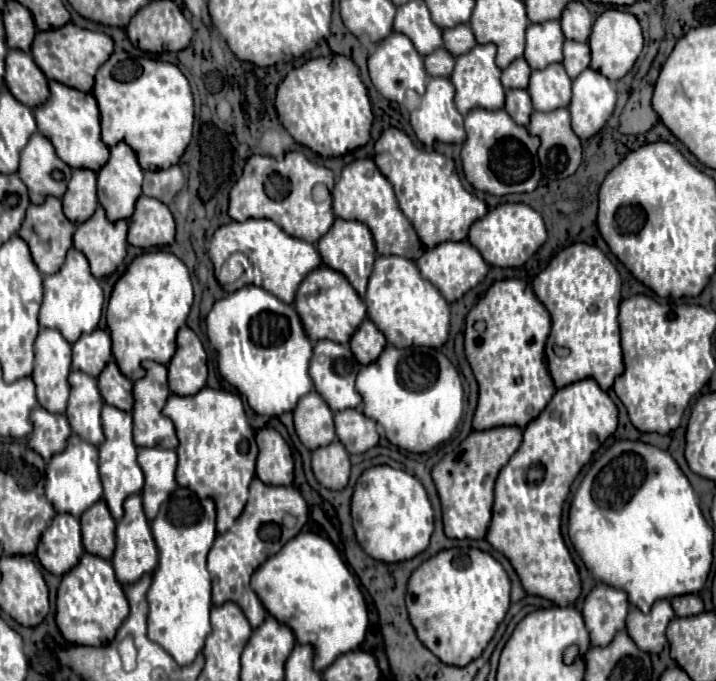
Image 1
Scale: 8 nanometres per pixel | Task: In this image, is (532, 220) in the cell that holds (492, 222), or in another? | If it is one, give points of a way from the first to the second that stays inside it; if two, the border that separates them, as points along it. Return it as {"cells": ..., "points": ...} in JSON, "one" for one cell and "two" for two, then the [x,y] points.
{"cells":"one","points":[[497,211],[518,207]]}

